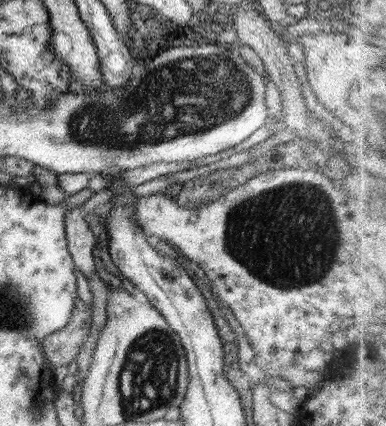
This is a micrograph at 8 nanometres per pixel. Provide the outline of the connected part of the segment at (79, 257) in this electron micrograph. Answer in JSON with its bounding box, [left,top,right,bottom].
[65,208,94,278]

